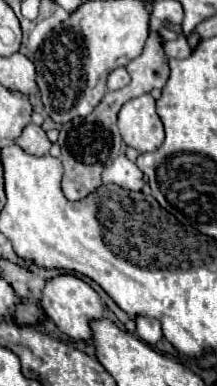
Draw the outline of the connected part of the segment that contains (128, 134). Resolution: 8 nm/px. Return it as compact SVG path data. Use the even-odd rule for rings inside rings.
M151 94L123 104L119 112L119 132L123 142L139 152L155 152L163 144L163 124L155 112Z

